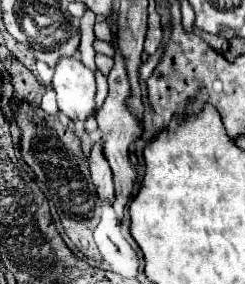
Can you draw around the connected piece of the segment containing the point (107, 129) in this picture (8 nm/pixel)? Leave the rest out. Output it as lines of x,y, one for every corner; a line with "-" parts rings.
116,63
108,75
108,83
110,83
110,91
108,91
108,97
104,101
104,105
96,111
96,121
98,121
98,131
102,135
102,141
104,141
104,155
112,167
112,173
114,173
114,187
116,187
116,199
114,199
114,209
116,209
116,215
118,215
118,221
122,221
124,217
124,207
128,205
130,197
132,197
132,191
134,191
134,185
138,181
138,173
136,169
130,165
130,159
128,159
128,147
132,145
132,141
136,141
140,135
142,135
142,127
138,125
138,121
126,113
126,97
130,95
130,85
128,85
128,79
126,79
126,67
124,63

